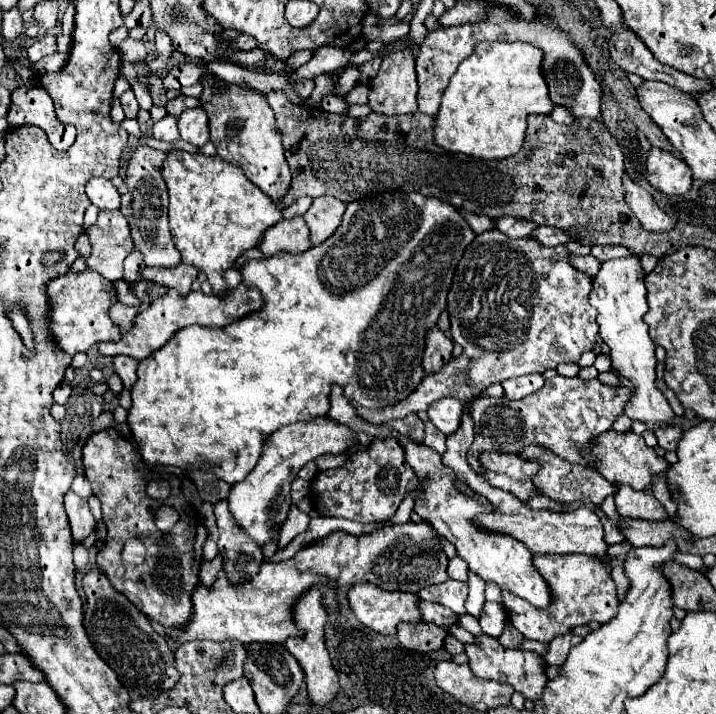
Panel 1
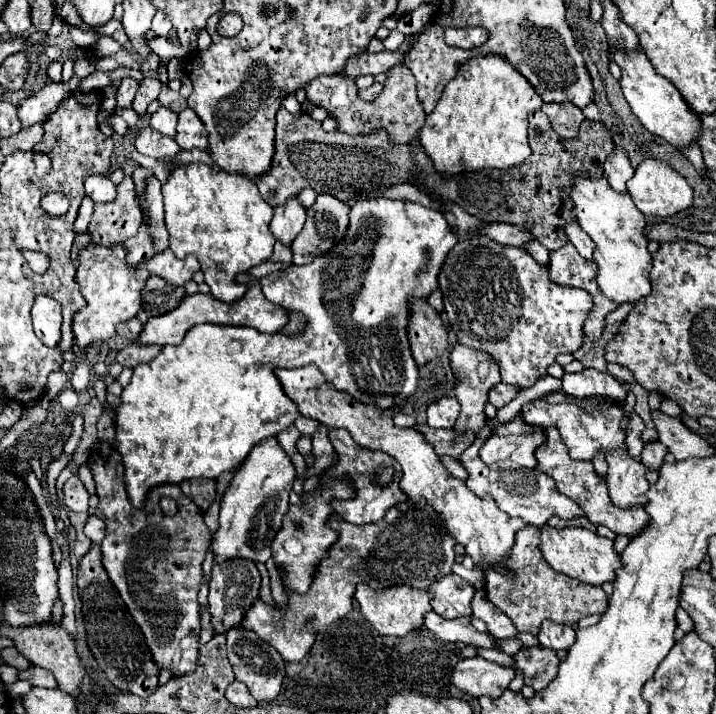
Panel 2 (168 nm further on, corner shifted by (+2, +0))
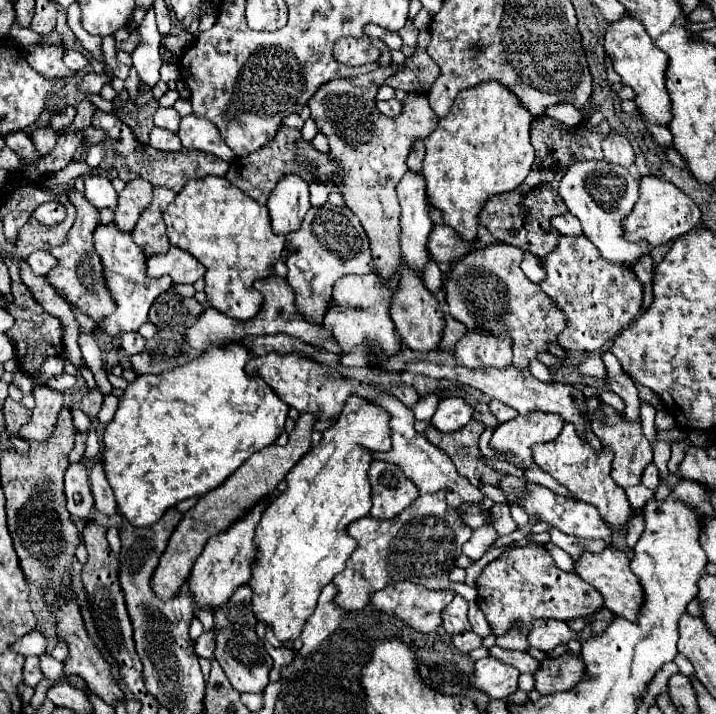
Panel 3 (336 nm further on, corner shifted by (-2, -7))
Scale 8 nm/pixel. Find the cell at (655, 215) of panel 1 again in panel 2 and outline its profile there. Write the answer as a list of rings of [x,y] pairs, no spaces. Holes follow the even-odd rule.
[[[613,150],[613,154],[609,154],[609,158],[605,160],[605,174],[613,190],[627,194],[627,180],[633,176],[633,168],[625,152]]]

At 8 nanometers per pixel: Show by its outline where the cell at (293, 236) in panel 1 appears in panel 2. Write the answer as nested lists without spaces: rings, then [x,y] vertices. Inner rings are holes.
[[[289,198],[283,206],[275,208],[275,216],[269,224],[271,234],[285,246],[291,246],[295,236],[301,232],[305,222],[305,208],[297,198]]]

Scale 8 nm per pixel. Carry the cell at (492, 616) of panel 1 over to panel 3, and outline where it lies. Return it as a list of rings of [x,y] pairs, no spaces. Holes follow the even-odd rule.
[[[511,629],[509,633],[495,639],[495,645],[501,649],[515,649],[515,651],[527,651],[527,637],[519,629]]]

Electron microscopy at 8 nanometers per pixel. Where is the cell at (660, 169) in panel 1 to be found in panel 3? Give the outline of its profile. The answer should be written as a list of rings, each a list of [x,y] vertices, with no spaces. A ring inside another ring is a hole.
[[[641,177],[641,195],[635,203],[633,211],[625,217],[623,231],[629,241],[647,241],[651,247],[665,245],[671,239],[677,239],[679,235],[691,231],[699,223],[699,207],[673,183],[657,179],[657,177]]]

